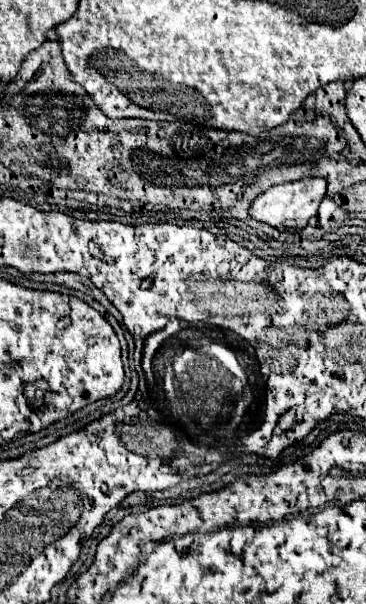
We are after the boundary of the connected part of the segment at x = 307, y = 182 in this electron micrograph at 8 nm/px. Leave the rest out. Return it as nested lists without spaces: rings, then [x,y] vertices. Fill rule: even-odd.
[[[302,178],[296,182],[272,186],[266,192],[262,192],[260,196],[256,196],[248,214],[250,214],[250,218],[254,218],[258,222],[266,222],[268,226],[298,232],[300,228],[304,228],[308,224],[310,218],[316,216],[318,206],[324,196],[326,196],[326,180],[324,178]]]

